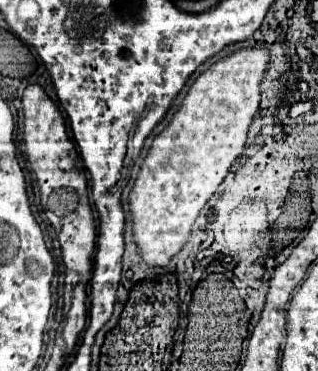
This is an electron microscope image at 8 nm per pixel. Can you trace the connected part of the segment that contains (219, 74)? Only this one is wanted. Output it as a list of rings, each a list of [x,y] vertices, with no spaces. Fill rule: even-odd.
[[[247,47],[233,51],[221,61],[213,63],[207,71],[203,71],[191,89],[187,91],[179,111],[173,115],[169,125],[153,139],[153,145],[141,165],[141,171],[135,179],[135,187],[129,195],[131,215],[133,215],[133,237],[141,251],[141,257],[155,267],[163,267],[171,261],[171,257],[185,245],[193,221],[199,215],[201,207],[209,201],[209,197],[217,191],[219,183],[227,175],[233,161],[243,153],[249,125],[259,111],[261,99],[261,83],[269,65],[269,47]]]

